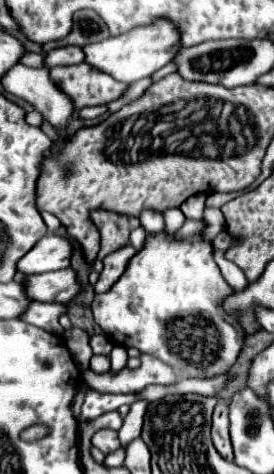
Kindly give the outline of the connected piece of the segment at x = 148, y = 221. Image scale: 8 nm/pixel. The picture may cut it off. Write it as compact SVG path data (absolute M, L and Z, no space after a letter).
M142 212L140 224L146 230L146 234L158 234L164 230L164 218L158 212Z

